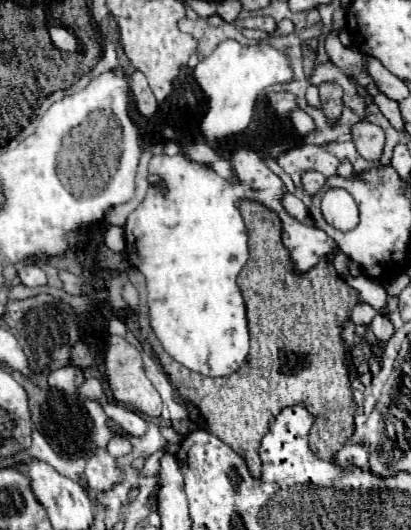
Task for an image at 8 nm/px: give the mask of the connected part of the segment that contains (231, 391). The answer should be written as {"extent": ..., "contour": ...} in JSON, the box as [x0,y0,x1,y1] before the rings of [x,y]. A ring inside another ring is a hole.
{"extent":[129,200,359,478],"contour":[[[253,200],[239,202],[239,210],[249,230],[249,260],[243,266],[237,284],[247,304],[251,352],[237,372],[225,378],[201,378],[201,374],[175,362],[149,328],[143,276],[135,268],[129,270],[129,276],[139,288],[139,326],[141,330],[147,330],[145,340],[159,358],[163,372],[169,376],[181,398],[199,408],[207,422],[207,430],[243,456],[253,478],[259,478],[259,444],[283,406],[307,404],[313,414],[311,450],[321,460],[333,460],[353,434],[353,416],[357,406],[349,386],[347,348],[341,340],[341,322],[351,318],[351,310],[359,302],[359,292],[339,278],[335,268],[325,260],[305,276],[297,276],[291,268],[289,252],[281,242],[281,222],[277,214]],[[281,352],[301,354],[301,362],[297,362],[297,370],[293,370],[293,374],[281,374],[281,362],[285,362]]]}

